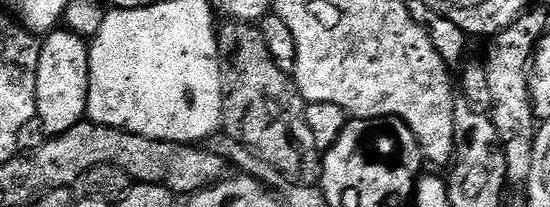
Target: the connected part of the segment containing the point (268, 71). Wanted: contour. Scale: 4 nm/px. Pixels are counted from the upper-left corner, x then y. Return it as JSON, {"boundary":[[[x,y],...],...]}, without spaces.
{"boundary":[[[227,20],[218,25],[217,35],[219,65],[223,75],[222,131],[237,138],[237,142],[249,146],[261,158],[265,158],[265,162],[277,166],[277,170],[281,170],[287,176],[303,178],[306,177],[306,172],[314,173],[321,156],[315,145],[313,130],[309,130],[309,122],[305,122],[303,95],[299,93],[294,79],[283,72],[277,66],[277,62],[273,62],[273,54],[269,54],[269,46],[265,46],[261,30],[254,23],[245,20]]]}

